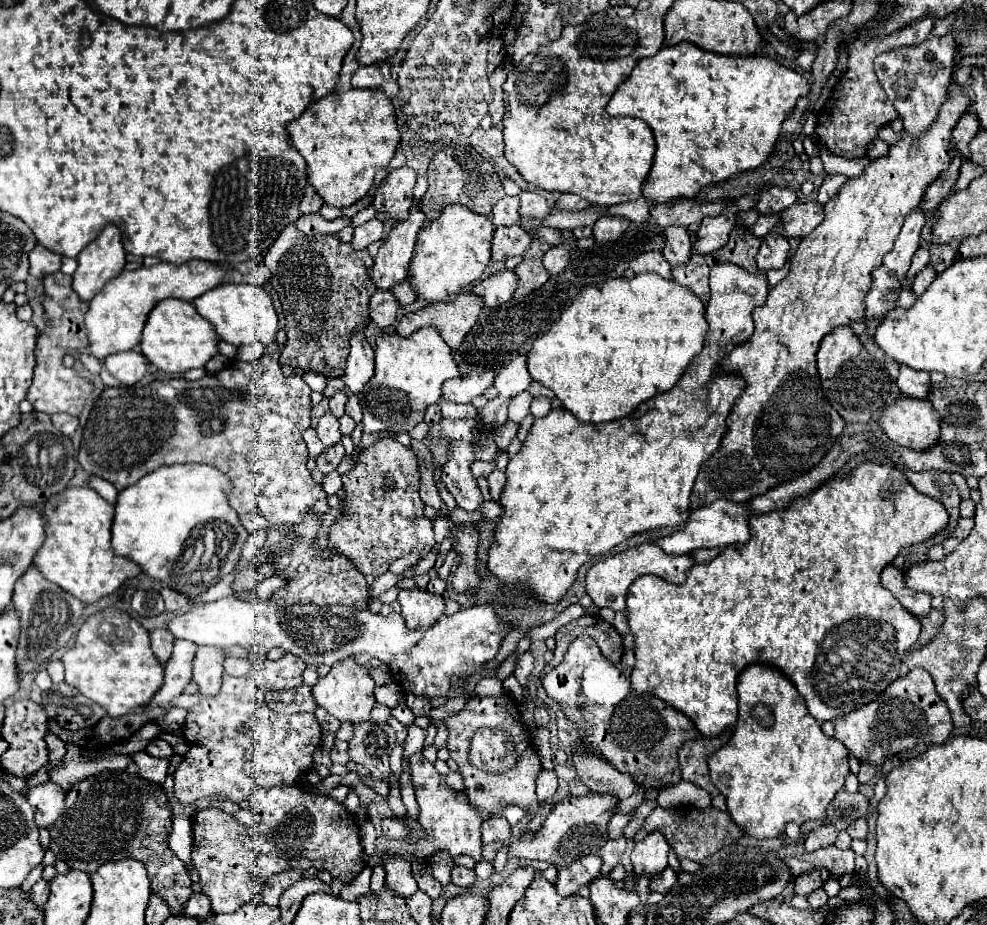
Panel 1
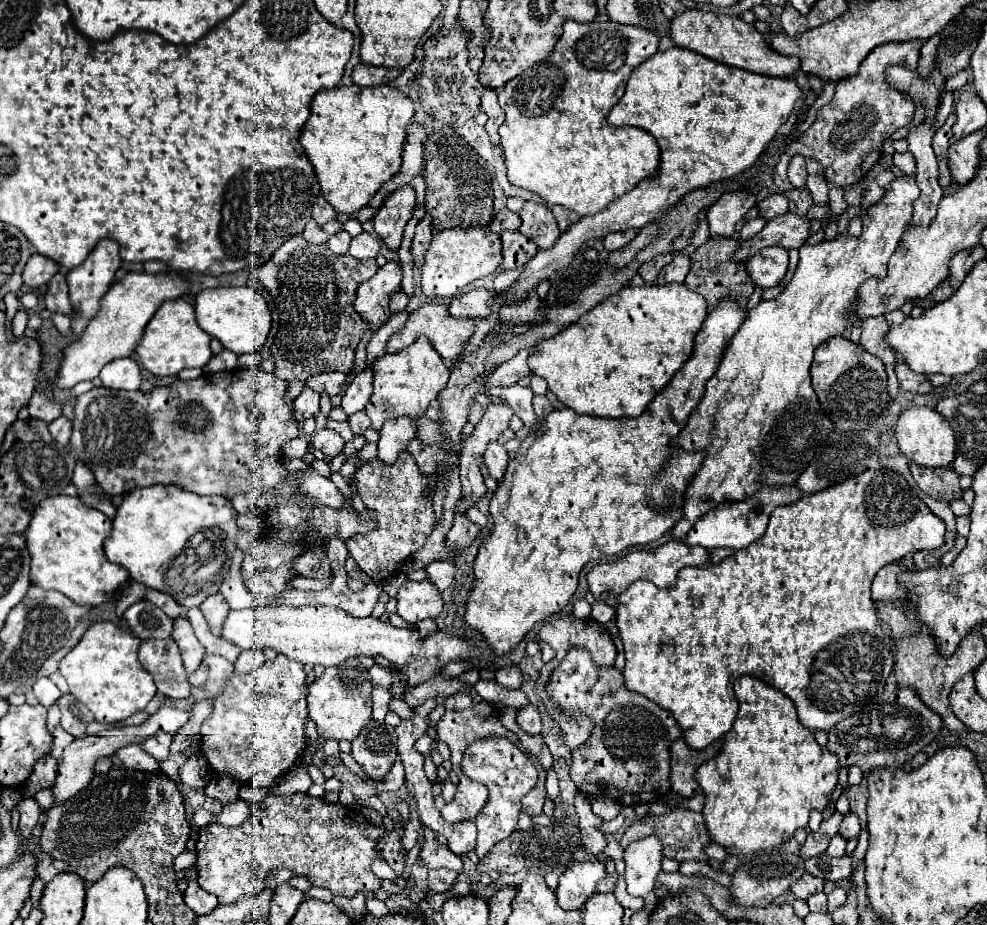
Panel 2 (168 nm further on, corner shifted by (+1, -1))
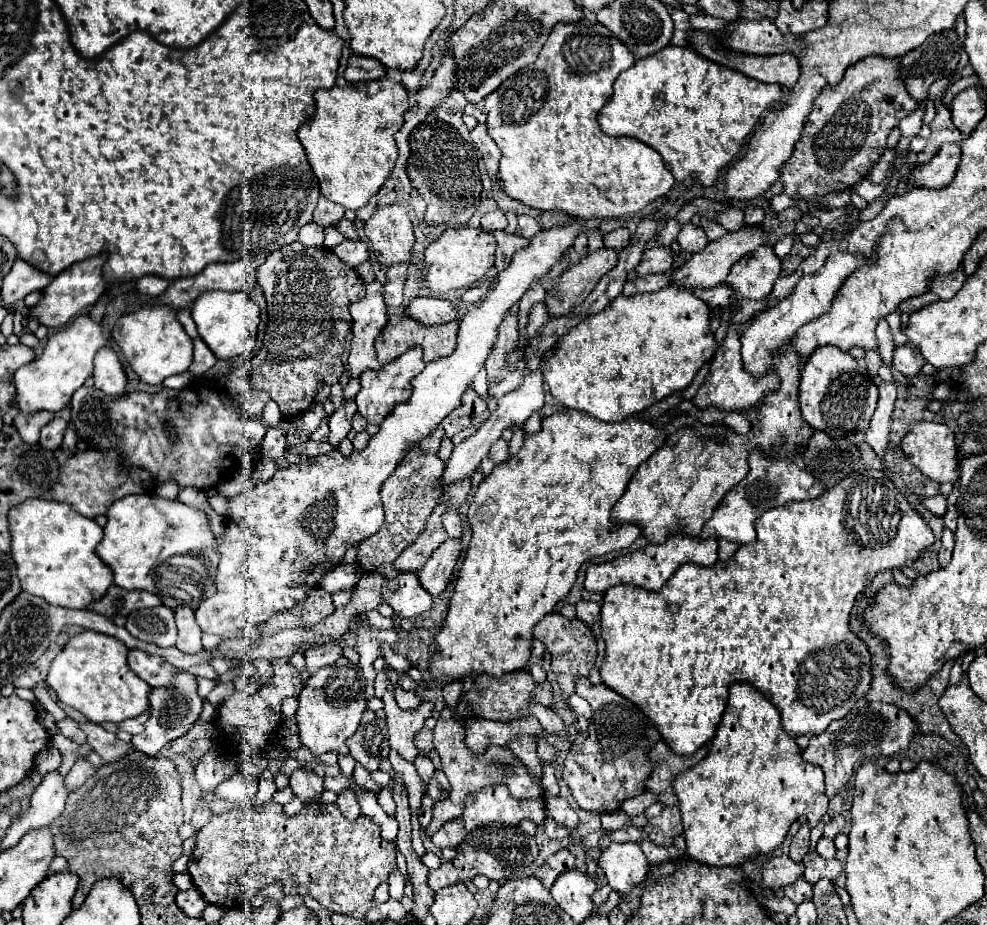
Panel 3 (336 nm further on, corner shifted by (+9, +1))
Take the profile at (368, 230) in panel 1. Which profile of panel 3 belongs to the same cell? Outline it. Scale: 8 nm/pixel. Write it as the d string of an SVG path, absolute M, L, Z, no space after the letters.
M343 240L341 244L337 244L333 248L333 252L345 262L345 264L351 264L351 266L359 266L361 262L365 262L369 258L367 254L367 244L363 240Z

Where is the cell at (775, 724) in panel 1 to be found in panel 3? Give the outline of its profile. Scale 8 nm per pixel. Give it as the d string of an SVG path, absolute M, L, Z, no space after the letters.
M745 682L731 684L727 708L717 726L709 754L691 770L675 776L673 792L681 810L687 854L709 866L739 866L751 856L769 854L785 840L789 826L799 816L807 816L811 828L815 828L827 814L829 806L823 770L801 760L801 750L797 748L795 738L781 730L779 710L775 710L775 706L763 698L759 690Z

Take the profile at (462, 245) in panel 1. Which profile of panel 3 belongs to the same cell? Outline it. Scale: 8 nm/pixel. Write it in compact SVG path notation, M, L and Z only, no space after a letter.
M461 228L461 230L445 230L437 242L427 246L425 250L425 286L433 294L447 294L451 290L471 288L475 282L483 280L487 270L493 266L495 238L491 232L481 228Z

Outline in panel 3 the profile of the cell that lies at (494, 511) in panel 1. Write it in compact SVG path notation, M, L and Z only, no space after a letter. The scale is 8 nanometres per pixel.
M451 510L451 512L443 514L443 528L445 528L449 538L461 538L463 528L461 528L461 518L459 518L457 510Z

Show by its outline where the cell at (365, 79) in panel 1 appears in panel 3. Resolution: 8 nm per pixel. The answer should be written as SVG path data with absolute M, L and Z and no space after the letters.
M351 54L349 64L347 64L347 70L345 70L343 76L345 76L347 82L377 80L377 78L385 76L385 68L383 68L383 64L379 64L379 60L375 60L375 58Z

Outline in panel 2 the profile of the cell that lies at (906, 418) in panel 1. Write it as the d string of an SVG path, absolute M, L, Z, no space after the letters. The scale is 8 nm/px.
M913 406L901 412L895 428L895 438L899 450L915 464L921 466L951 466L955 458L955 432L951 430L947 418L943 418L937 410L927 406Z

